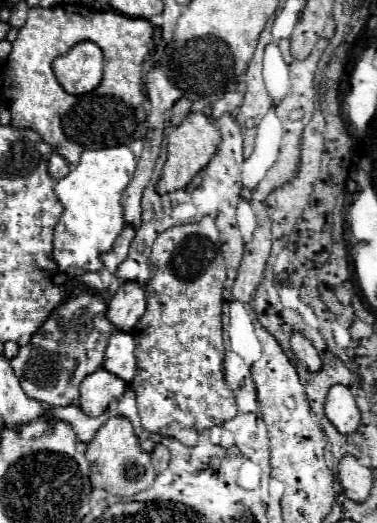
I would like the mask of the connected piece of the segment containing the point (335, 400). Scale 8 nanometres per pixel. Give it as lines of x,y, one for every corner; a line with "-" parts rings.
333,385
329,389
325,415
343,435
349,435
359,427
359,407
355,405
355,397
351,395
349,387

